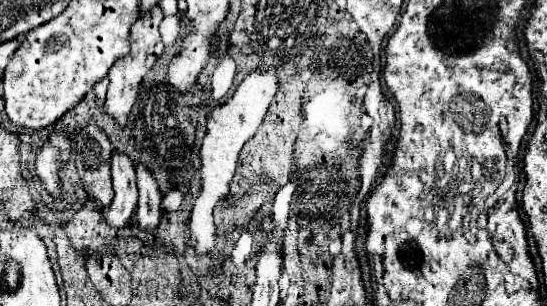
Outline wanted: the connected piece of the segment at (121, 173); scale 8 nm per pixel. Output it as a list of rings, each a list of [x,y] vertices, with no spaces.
[[[113,151],[111,157],[111,173],[113,173],[113,187],[115,197],[109,209],[103,213],[105,221],[119,229],[131,223],[133,213],[137,209],[137,177],[135,177],[135,165],[129,163],[127,155],[121,155]]]

